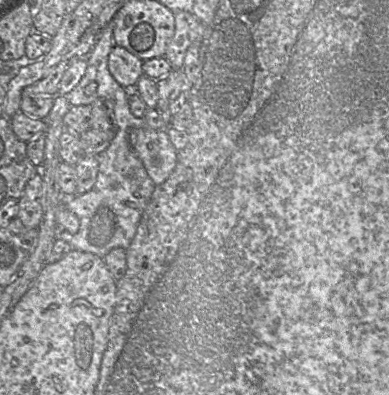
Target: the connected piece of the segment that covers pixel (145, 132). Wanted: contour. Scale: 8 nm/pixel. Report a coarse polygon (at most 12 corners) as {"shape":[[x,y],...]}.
{"shape":[[129,130],[130,144],[156,185],[177,164],[167,131]]}

